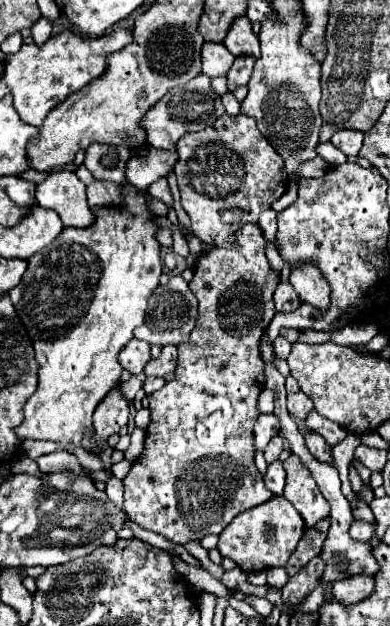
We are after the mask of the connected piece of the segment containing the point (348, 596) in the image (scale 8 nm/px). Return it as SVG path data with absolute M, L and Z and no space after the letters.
M366 574L352 576L352 578L346 578L346 580L332 584L334 598L344 606L356 604L356 602L368 598L372 592L374 592L374 578L366 576Z

